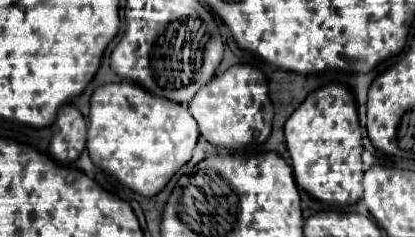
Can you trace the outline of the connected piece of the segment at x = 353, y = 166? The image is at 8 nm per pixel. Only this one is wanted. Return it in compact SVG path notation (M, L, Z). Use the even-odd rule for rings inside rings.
M328 84L309 93L285 123L285 141L296 184L325 203L353 205L363 197L361 127L353 93L340 84Z

